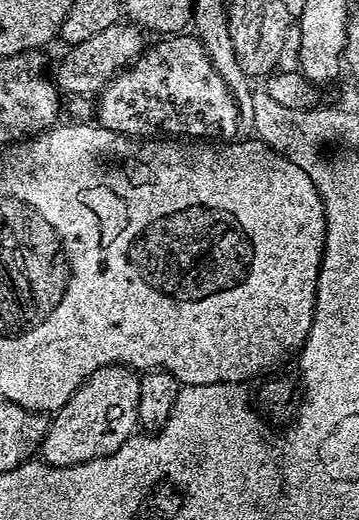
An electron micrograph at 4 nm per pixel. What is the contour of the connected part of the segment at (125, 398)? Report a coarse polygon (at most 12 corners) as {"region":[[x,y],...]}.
{"region":[[99,366],[48,421],[42,461],[117,452],[139,426],[140,375]]}

